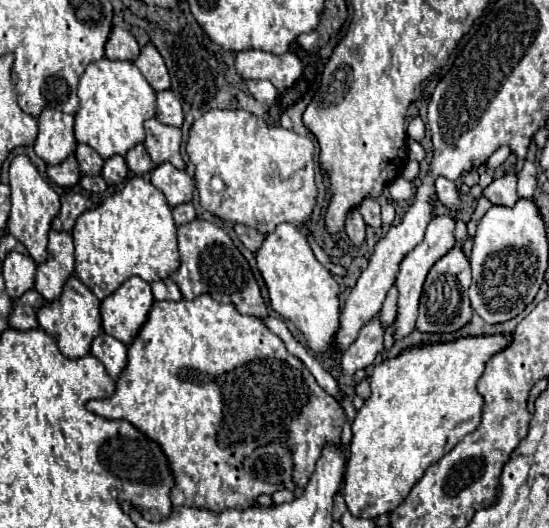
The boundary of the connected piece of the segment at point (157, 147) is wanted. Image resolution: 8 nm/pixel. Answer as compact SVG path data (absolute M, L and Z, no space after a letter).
M152 118L152 120L144 122L144 130L146 130L144 146L154 164L170 162L180 170L186 168L186 164L180 156L180 140L182 140L180 128L160 124L156 118Z

